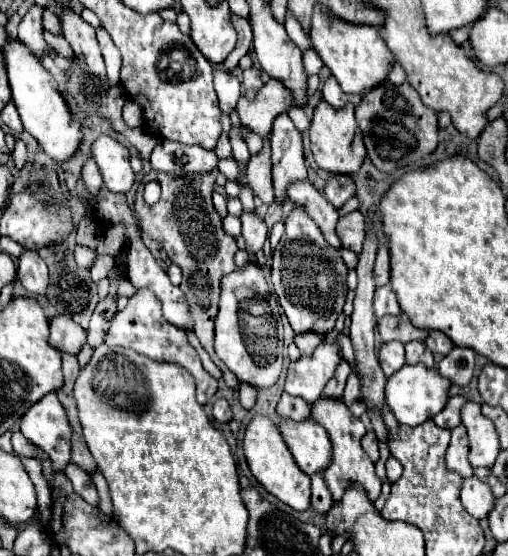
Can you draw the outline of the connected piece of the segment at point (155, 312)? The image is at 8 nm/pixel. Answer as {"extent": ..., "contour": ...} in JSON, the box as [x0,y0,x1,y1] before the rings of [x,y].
{"extent":[104,289,218,405],"contour":[[[138,289],[138,293],[128,299],[126,309],[116,313],[116,317],[112,321],[112,327],[110,327],[110,333],[106,335],[104,343],[108,347],[130,347],[136,353],[146,355],[154,361],[166,361],[166,363],[182,365],[184,369],[188,369],[192,373],[192,377],[196,381],[196,401],[200,405],[206,405],[214,397],[214,393],[218,391],[218,381],[204,371],[196,349],[188,343],[186,333],[180,331],[178,327],[170,325],[164,319],[162,303],[158,301],[158,297],[150,289]]]}

